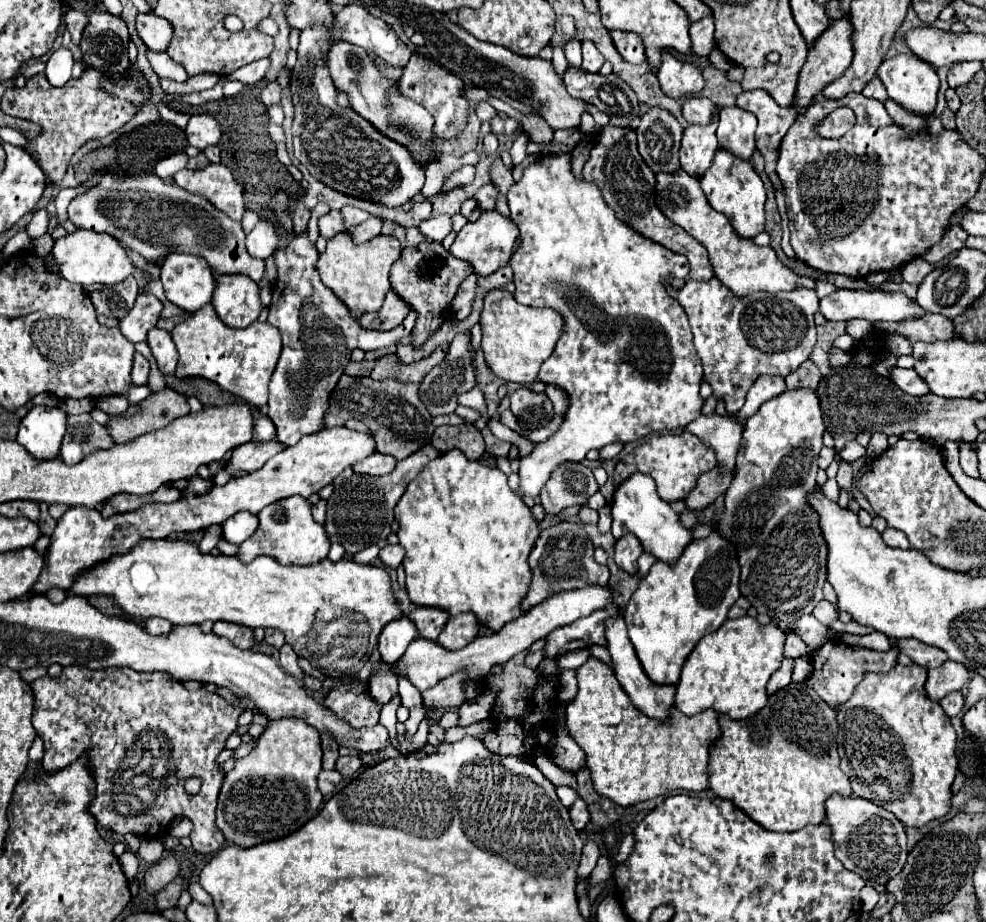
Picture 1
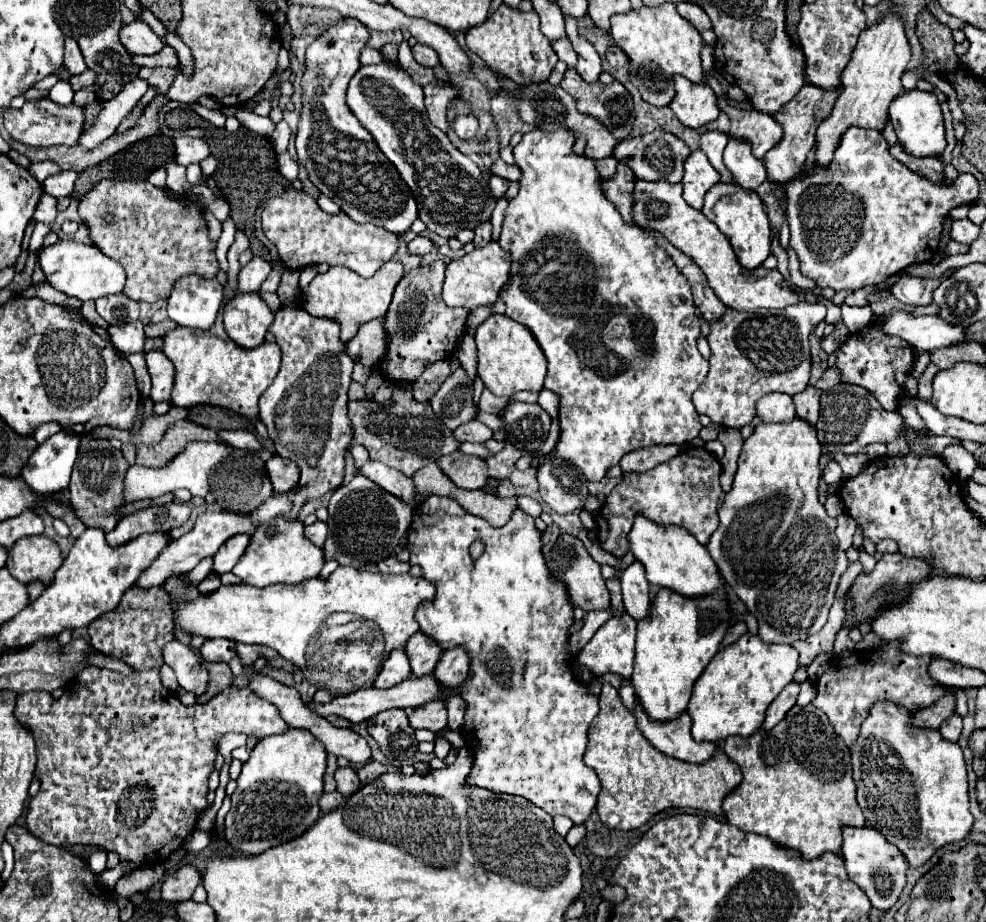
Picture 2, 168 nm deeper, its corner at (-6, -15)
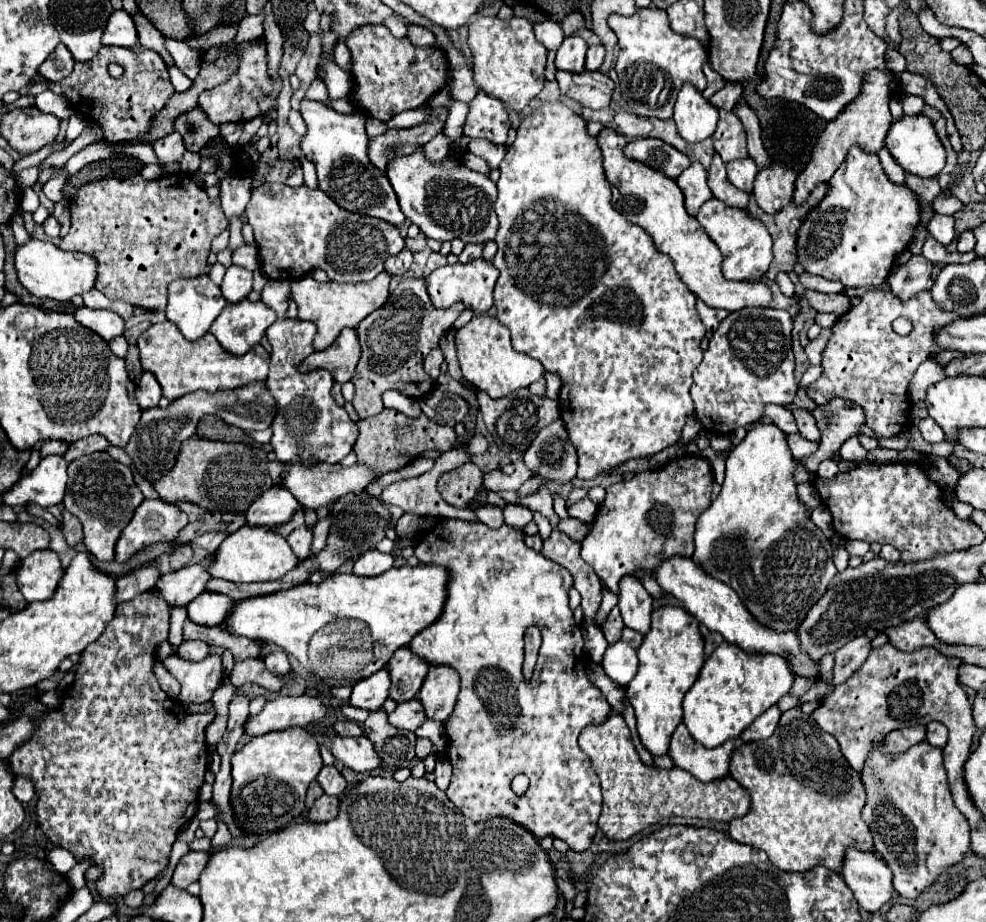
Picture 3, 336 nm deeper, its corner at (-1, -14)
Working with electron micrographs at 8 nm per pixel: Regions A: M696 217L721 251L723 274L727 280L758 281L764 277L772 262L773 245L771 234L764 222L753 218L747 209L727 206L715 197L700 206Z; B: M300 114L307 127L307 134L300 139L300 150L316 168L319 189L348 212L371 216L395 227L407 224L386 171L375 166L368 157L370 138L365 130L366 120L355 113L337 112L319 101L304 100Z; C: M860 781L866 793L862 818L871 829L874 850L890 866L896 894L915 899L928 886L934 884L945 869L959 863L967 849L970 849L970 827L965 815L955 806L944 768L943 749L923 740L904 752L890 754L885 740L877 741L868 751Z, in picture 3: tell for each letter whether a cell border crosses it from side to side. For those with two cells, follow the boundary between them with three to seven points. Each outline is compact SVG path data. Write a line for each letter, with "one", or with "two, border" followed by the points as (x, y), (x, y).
A: one
B: one
C: one

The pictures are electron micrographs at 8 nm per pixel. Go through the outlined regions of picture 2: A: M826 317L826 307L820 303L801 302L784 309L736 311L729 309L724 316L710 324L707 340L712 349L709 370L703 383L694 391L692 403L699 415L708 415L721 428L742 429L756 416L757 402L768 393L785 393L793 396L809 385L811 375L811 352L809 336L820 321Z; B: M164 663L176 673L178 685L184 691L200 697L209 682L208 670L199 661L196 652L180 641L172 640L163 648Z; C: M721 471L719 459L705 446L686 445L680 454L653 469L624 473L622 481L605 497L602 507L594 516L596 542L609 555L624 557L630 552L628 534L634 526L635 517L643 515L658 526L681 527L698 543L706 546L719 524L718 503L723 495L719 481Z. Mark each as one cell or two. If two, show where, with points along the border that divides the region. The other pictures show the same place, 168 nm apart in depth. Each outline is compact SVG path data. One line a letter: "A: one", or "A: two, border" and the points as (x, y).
A: one
B: one
C: one

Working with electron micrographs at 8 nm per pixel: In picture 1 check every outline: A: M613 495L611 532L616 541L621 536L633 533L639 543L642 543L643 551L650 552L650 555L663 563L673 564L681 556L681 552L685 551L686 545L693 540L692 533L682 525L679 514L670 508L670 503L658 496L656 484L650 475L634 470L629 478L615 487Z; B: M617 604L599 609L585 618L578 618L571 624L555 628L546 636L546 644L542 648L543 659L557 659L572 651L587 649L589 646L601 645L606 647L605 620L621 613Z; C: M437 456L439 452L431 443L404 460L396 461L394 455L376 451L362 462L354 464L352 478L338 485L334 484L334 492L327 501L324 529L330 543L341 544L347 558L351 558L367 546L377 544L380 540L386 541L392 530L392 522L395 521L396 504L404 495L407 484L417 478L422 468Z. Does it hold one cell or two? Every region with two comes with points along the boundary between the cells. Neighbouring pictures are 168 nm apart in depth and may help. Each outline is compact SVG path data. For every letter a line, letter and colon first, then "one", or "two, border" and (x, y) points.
A: one
B: one
C: two, border (397, 461), (393, 469), (384, 475), (375, 476), (354, 473)

